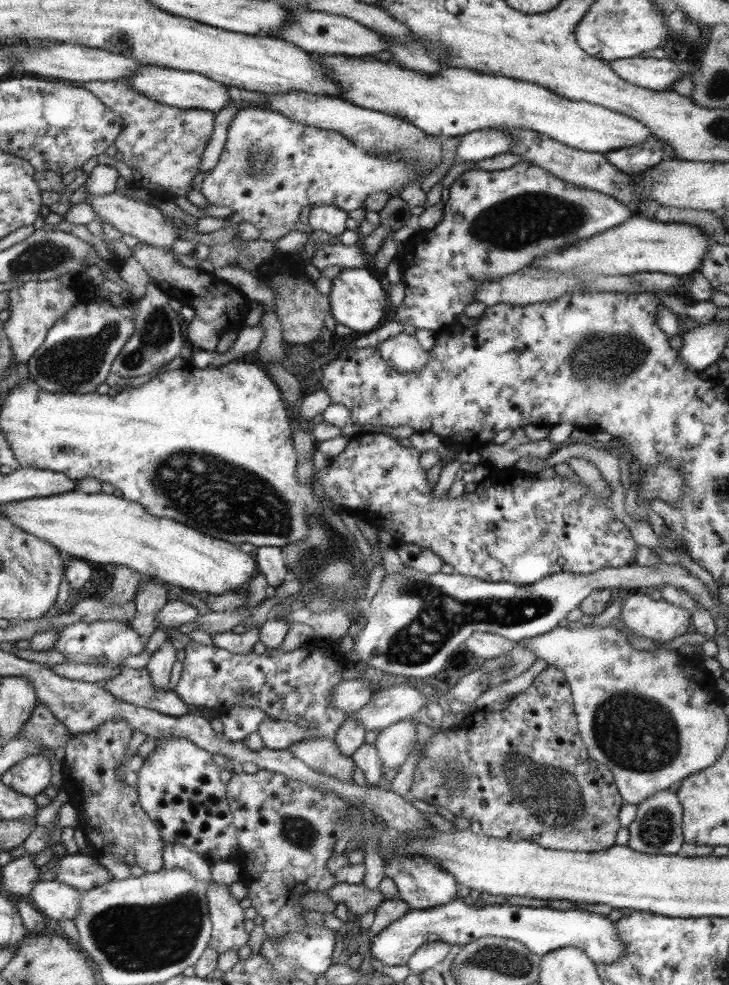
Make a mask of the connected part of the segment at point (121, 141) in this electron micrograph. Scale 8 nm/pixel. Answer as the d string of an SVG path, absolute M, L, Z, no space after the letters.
M95 80L89 84L81 84L81 86L89 92L93 92L93 96L97 96L101 100L101 104L105 104L111 112L121 116L123 128L121 128L121 134L115 138L113 146L121 154L123 162L133 170L133 182L131 182L133 188L147 188L149 196L155 198L157 202L173 202L175 198L187 198L187 194L191 190L195 190L191 186L191 180L201 168L201 156L213 134L213 124L217 118L213 112L181 110L181 108L173 108L167 104L159 104L159 102L149 100L143 94L135 92L125 80L107 80L107 82Z

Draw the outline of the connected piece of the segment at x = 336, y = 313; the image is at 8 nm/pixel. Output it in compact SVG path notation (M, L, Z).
M349 268L341 270L337 278L331 280L331 292L329 292L329 306L331 314L337 324L343 324L357 334L369 334L369 330L375 330L383 318L385 310L385 294L381 288L381 278L369 270L369 268Z

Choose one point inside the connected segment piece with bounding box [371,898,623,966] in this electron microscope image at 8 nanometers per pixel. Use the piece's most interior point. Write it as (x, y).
(541, 930)

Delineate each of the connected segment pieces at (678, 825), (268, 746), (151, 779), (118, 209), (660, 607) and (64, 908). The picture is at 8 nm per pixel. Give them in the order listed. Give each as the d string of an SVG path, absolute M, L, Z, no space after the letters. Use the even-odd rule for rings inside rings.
M663 790L657 792L653 796L649 796L647 800L637 804L637 814L633 818L633 822L627 826L629 830L629 840L627 846L633 852L641 852L641 854L651 854L651 856L677 856L681 854L681 844L683 840L683 806L677 798L677 794Z
M261 720L257 726L265 750L287 750L293 744L299 744L307 738L309 730L287 720Z
M159 738L137 772L137 794L141 810L159 826L165 844L183 844L209 864L225 862L237 832L231 824L231 808L225 800L225 784L217 778L219 768L211 756L187 738Z
M115 190L113 194L105 194L105 196L89 194L87 196L87 206L93 210L93 214L97 216L99 222L111 224L121 234L135 236L139 240L139 244L149 244L153 248L171 248L173 242L179 240L175 236L177 226L173 226L169 222L169 218L163 218L163 214L157 210L155 204L143 204L139 200L133 200L133 198L125 198L125 196L119 194L119 190Z
M633 594L623 600L621 616L631 634L649 638L649 640L667 640L687 632L691 624L691 614L685 608L669 604L665 600L651 600L649 596Z
M45 876L43 880L35 882L27 898L47 920L73 922L79 912L79 896L81 892L73 890L71 886Z

